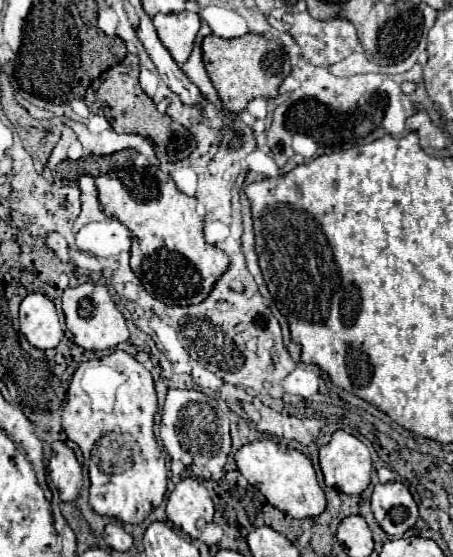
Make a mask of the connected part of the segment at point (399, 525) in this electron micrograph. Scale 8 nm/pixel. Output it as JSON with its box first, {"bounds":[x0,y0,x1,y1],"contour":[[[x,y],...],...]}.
{"bounds":[370,482,418,536],"contour":[[[402,482],[376,484],[370,505],[380,528],[390,536],[402,536],[418,520],[418,506]]]}

